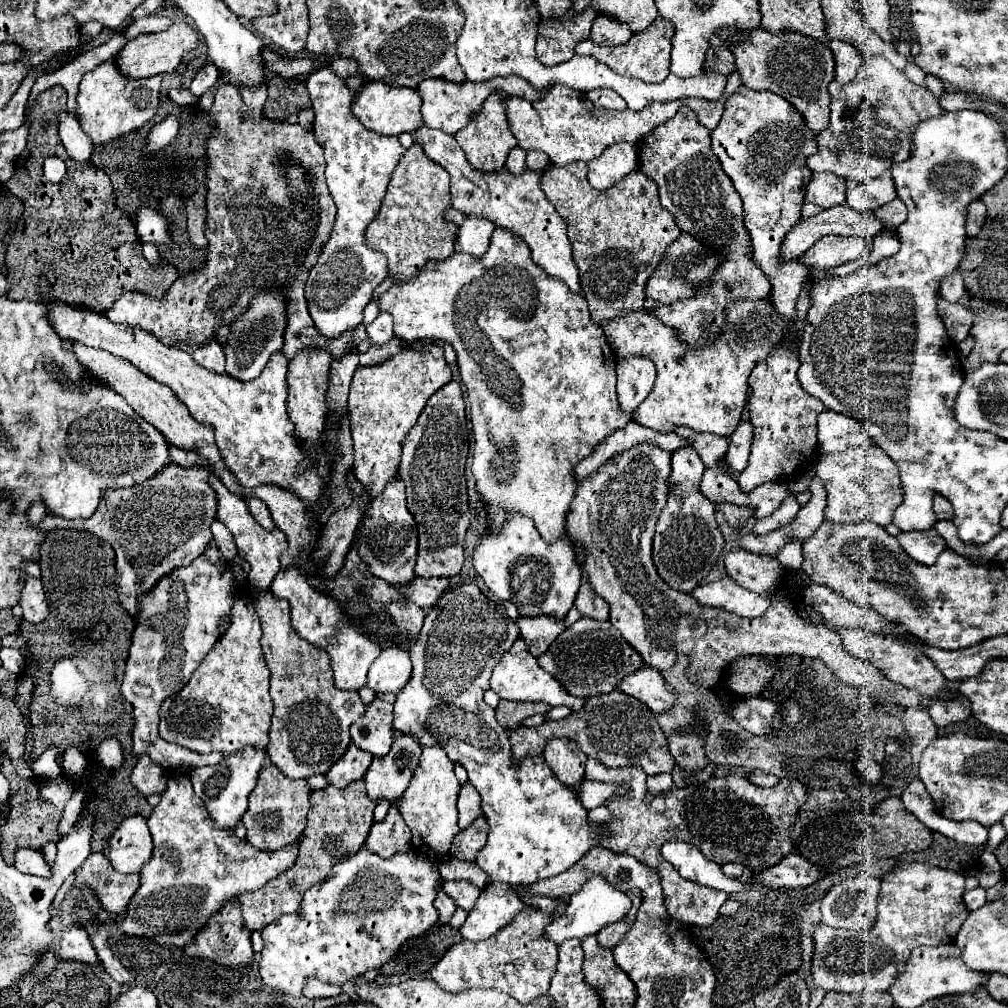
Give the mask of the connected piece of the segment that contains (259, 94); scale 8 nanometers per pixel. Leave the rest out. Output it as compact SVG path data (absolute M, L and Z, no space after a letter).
M266 82L256 84L256 86L242 86L240 94L242 94L242 100L246 104L246 110L250 110L252 116L256 120L260 120L262 118L262 106L264 106L264 102L268 98L268 86L266 86Z

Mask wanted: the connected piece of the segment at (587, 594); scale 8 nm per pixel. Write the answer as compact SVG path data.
M582 580L582 588L578 592L576 608L584 618L608 620L608 610L610 610L608 604L600 596L594 596L594 592L590 592L590 584L586 584L586 580Z

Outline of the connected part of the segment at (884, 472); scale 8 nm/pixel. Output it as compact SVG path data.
M878 446L852 448L834 456L820 456L816 464L816 476L822 480L826 490L826 510L824 516L834 524L852 524L870 520L880 526L892 522L896 506L902 502L902 486L898 466L892 458L878 450Z

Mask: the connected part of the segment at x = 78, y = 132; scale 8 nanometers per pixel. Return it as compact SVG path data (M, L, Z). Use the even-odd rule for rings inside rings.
M58 112L58 132L68 156L80 162L88 162L94 144L88 140L78 120L70 112Z

